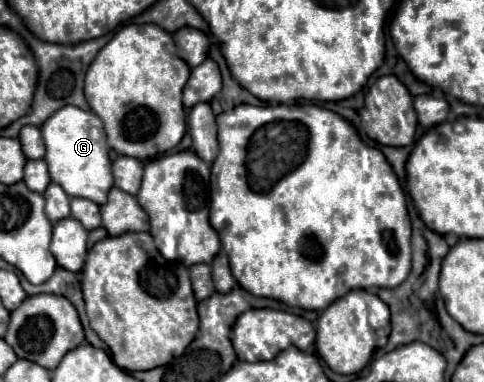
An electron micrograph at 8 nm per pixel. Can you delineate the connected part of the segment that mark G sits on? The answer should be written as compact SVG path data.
M75 105L57 109L43 125L41 135L45 141L45 163L49 167L51 181L61 185L69 197L83 197L97 205L107 201L107 193L113 187L109 145L101 119L93 111L83 111Z

